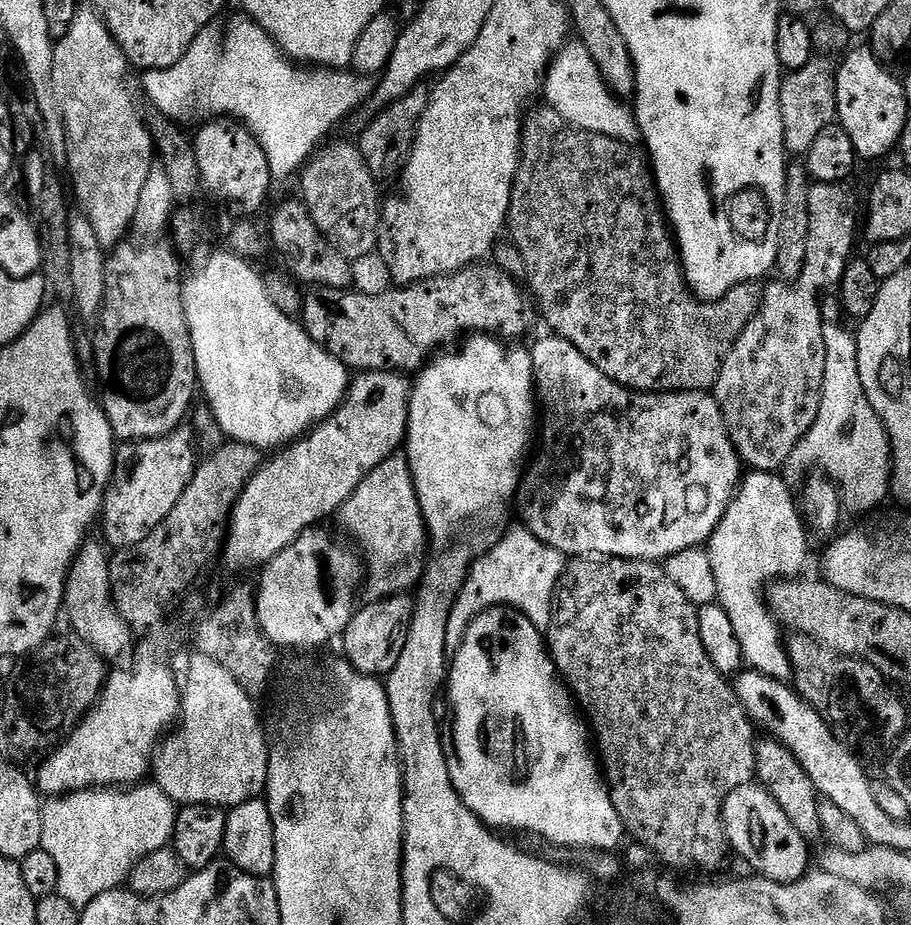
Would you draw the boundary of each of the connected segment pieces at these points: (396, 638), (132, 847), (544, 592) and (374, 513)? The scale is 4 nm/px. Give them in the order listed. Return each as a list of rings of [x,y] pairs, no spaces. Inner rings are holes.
[[[392,594],[387,598],[376,598],[380,600],[374,601],[373,604],[366,605],[365,608],[363,605],[363,607],[353,615],[347,628],[344,629],[342,633],[342,641],[344,640],[345,649],[343,648],[343,651],[346,653],[348,659],[352,661],[352,665],[356,667],[357,672],[387,674],[391,672],[393,666],[398,662],[398,654],[402,654],[402,646],[406,642],[406,634],[410,630],[414,600],[411,595],[396,595],[397,594]]]
[[[144,782],[139,787],[72,792],[53,799],[43,809],[42,847],[58,866],[59,895],[71,904],[89,904],[99,892],[125,883],[128,871],[154,850],[169,847],[176,831],[177,803],[160,787]]]
[[[530,527],[526,532],[514,532],[508,528],[512,536],[504,532],[508,538],[506,542],[502,542],[502,546],[493,543],[492,546],[496,552],[491,550],[492,556],[488,556],[488,560],[482,556],[482,562],[478,562],[476,567],[476,576],[472,578],[472,584],[467,584],[468,592],[464,594],[464,600],[460,600],[460,604],[454,602],[453,608],[456,609],[454,614],[450,614],[450,630],[446,630],[446,646],[449,653],[456,653],[462,646],[464,635],[466,634],[466,622],[472,622],[489,606],[522,606],[523,611],[532,617],[532,623],[537,626],[551,625],[553,616],[544,616],[544,612],[554,612],[554,600],[548,597],[548,592],[557,595],[558,588],[553,586],[552,580],[561,583],[556,577],[556,572],[564,575],[560,571],[560,556],[556,556],[556,552],[552,552],[552,542],[547,546],[542,546],[542,540],[539,544],[536,541],[540,536],[532,540],[537,533],[531,536]],[[516,556],[516,560],[512,560]]]
[[[393,454],[383,460],[376,469],[354,490],[347,502],[347,511],[352,511],[352,528],[360,536],[372,536],[372,557],[366,560],[366,572],[372,575],[372,584],[377,593],[388,594],[395,584],[408,584],[416,563],[426,552],[430,540],[424,511],[412,481],[412,465],[403,455]]]

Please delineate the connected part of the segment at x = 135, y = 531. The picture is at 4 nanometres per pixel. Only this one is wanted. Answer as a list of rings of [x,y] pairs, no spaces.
[[[184,427],[169,431],[165,440],[148,440],[138,445],[128,468],[121,467],[113,475],[112,485],[104,498],[102,524],[118,539],[135,542],[149,536],[167,518],[170,510],[178,506],[178,498],[182,498],[186,486],[190,486],[198,459],[192,445],[192,432]]]

